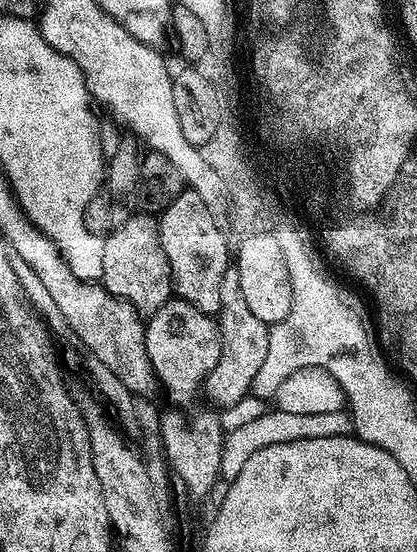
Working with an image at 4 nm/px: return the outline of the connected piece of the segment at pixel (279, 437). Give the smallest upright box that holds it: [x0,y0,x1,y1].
[220,408,355,483]

